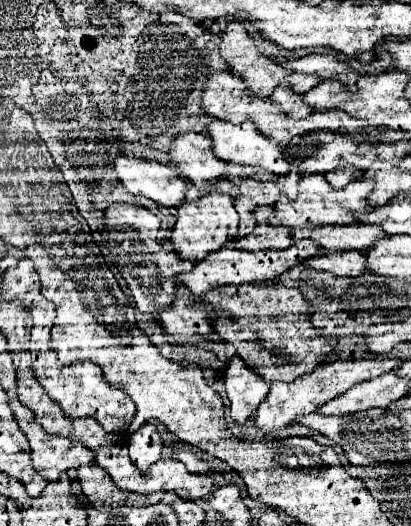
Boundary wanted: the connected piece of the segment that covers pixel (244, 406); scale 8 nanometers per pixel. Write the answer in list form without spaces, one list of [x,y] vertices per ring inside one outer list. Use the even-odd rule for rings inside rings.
[[[251,370],[249,372],[250,375],[241,376],[225,373],[224,383],[230,398],[230,416],[236,424],[244,424],[268,394],[266,382],[262,382]]]

